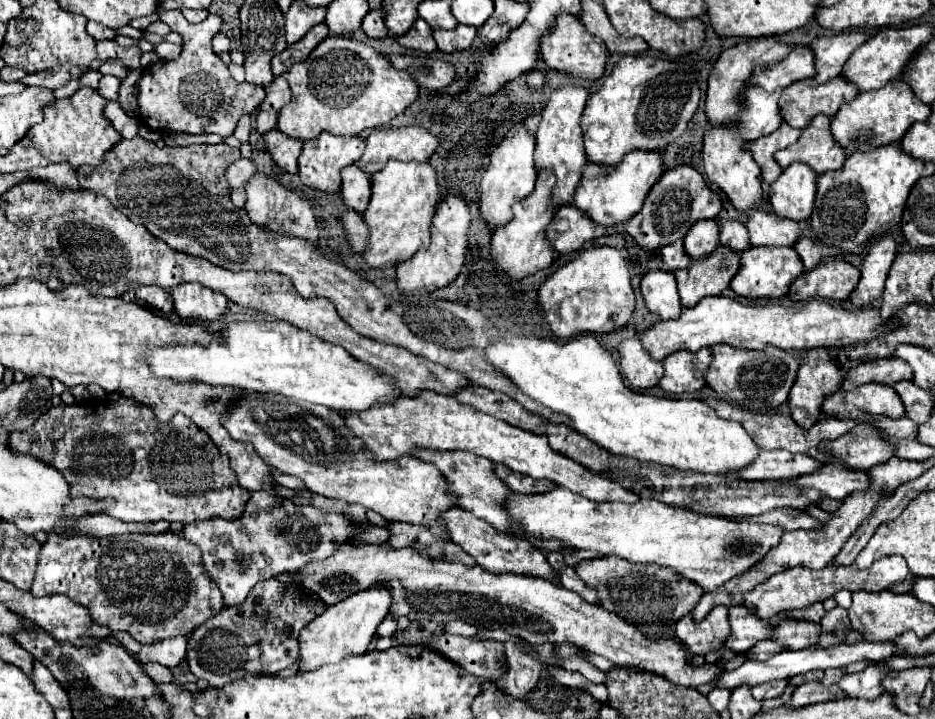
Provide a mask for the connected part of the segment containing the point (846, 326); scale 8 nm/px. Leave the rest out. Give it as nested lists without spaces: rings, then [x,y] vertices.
[[[706,297],[696,307],[682,307],[678,319],[658,321],[652,329],[642,333],[640,341],[652,359],[662,361],[672,351],[688,349],[698,351],[714,343],[726,343],[740,349],[764,349],[768,345],[788,349],[814,349],[832,345],[852,345],[872,339],[882,329],[878,309],[854,309],[846,311],[832,307],[822,299],[810,299],[796,303],[794,307],[782,305],[742,305],[728,297]]]

